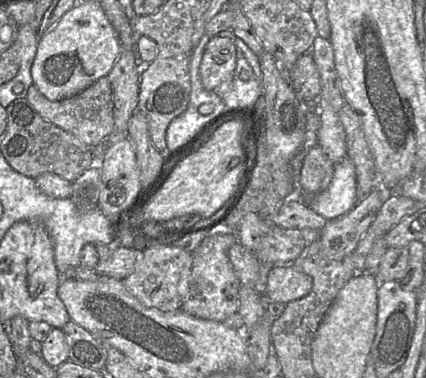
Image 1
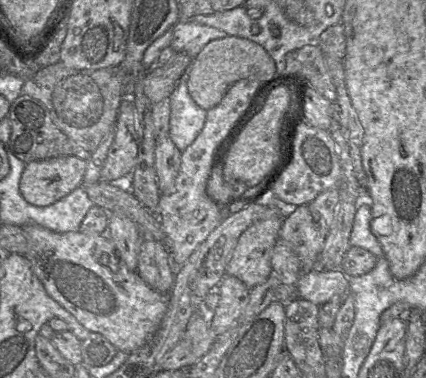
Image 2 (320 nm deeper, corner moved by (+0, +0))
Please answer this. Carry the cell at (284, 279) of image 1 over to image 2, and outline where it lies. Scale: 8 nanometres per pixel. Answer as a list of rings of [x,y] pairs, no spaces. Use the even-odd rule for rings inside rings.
[[[342,270],[303,271],[295,286],[298,297],[318,306],[335,295],[350,292],[349,279]]]

